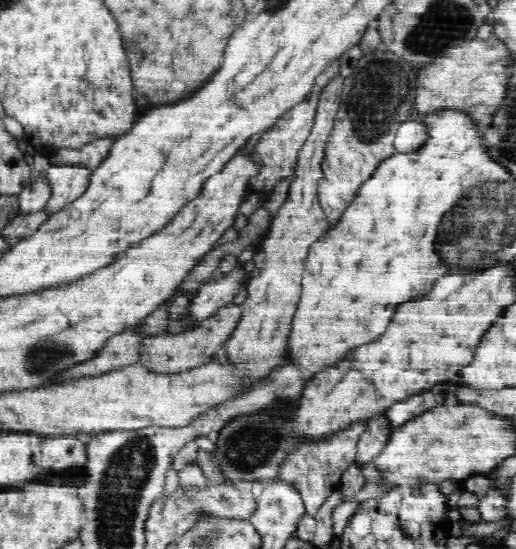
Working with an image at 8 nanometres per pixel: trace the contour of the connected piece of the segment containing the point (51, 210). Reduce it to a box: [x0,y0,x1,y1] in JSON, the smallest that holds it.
[41,165,89,216]

